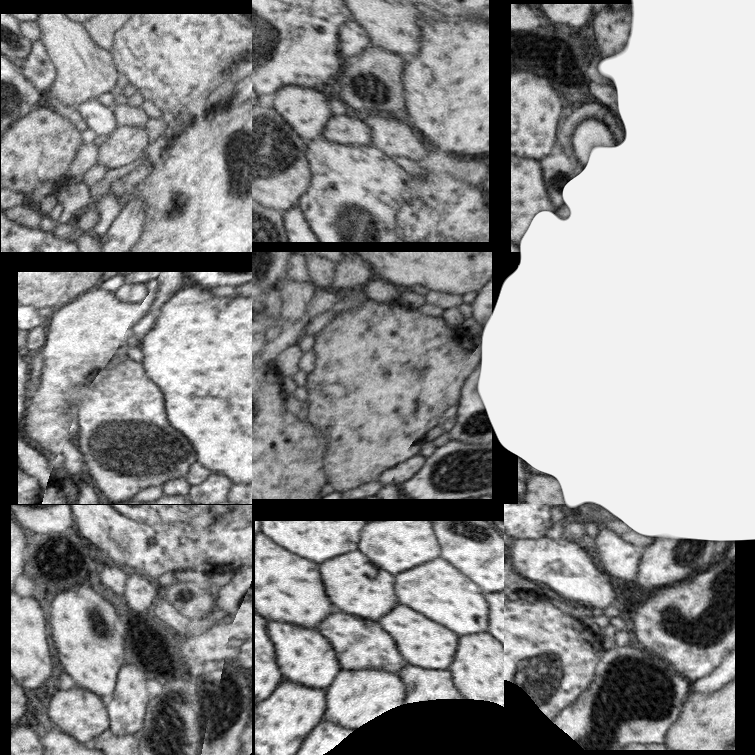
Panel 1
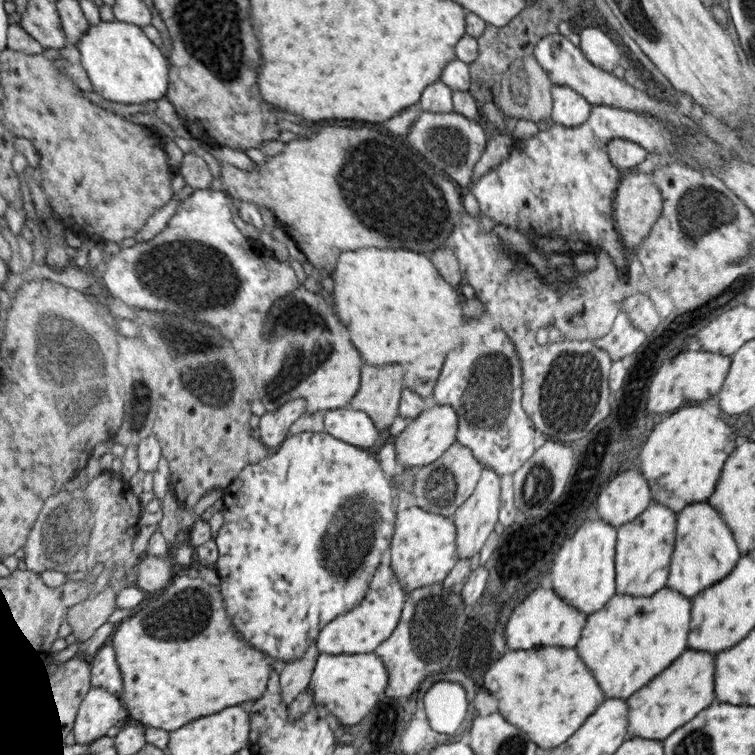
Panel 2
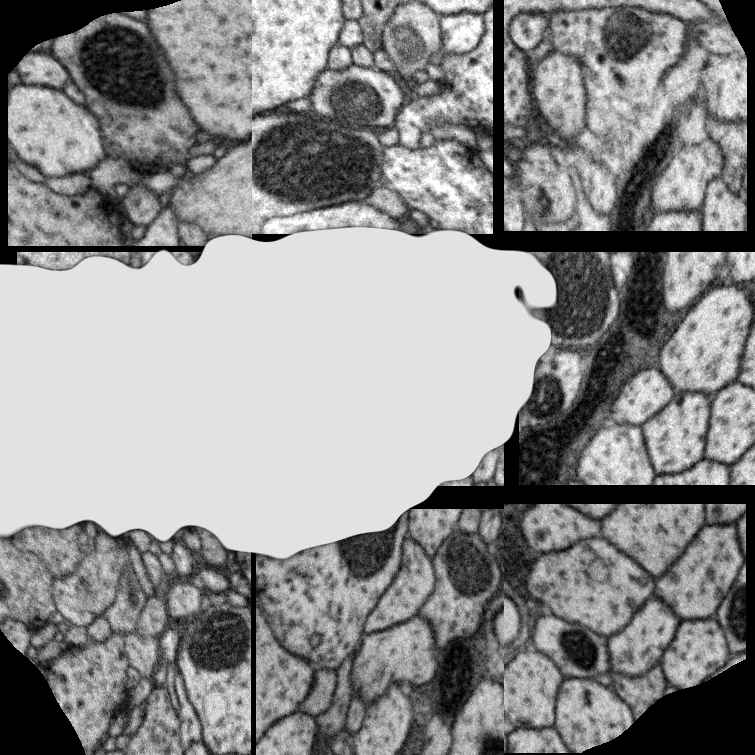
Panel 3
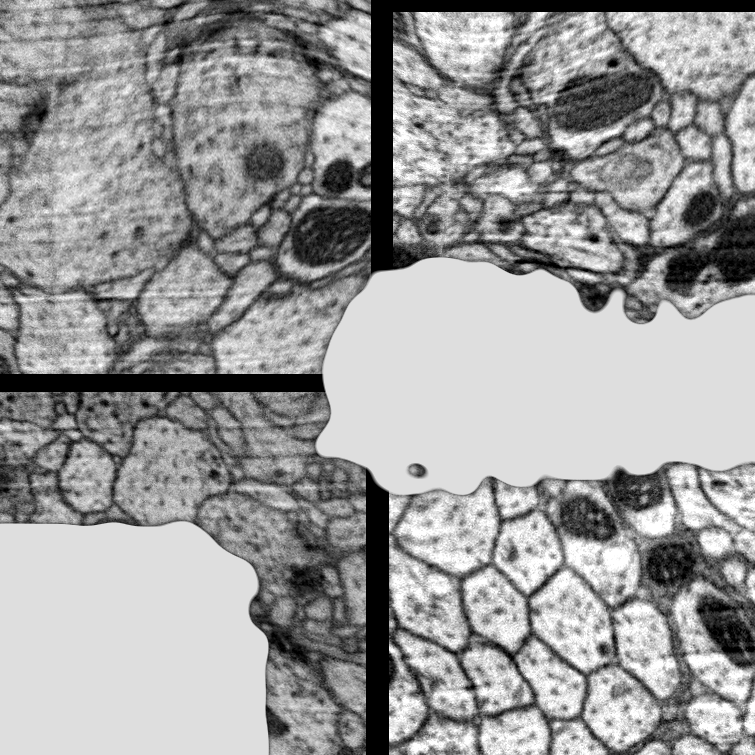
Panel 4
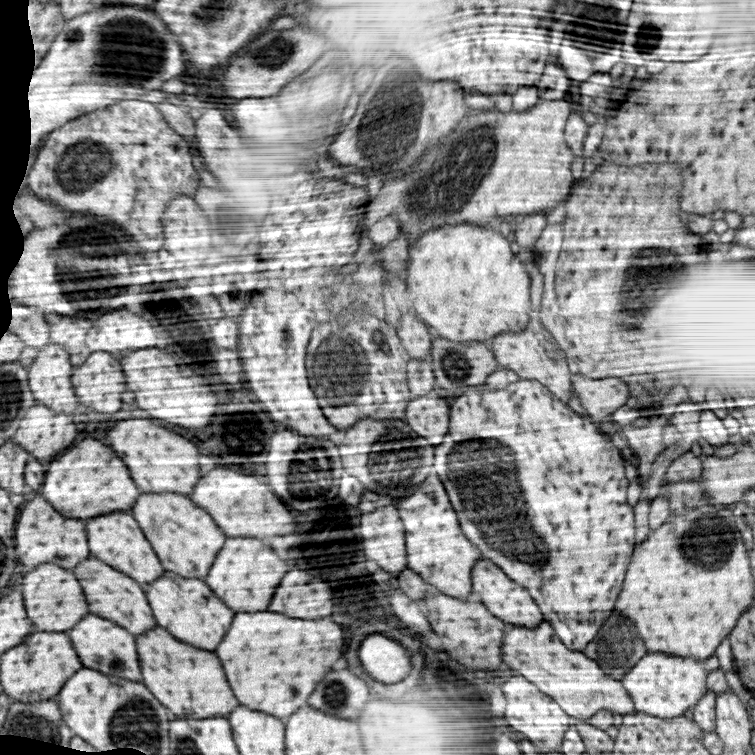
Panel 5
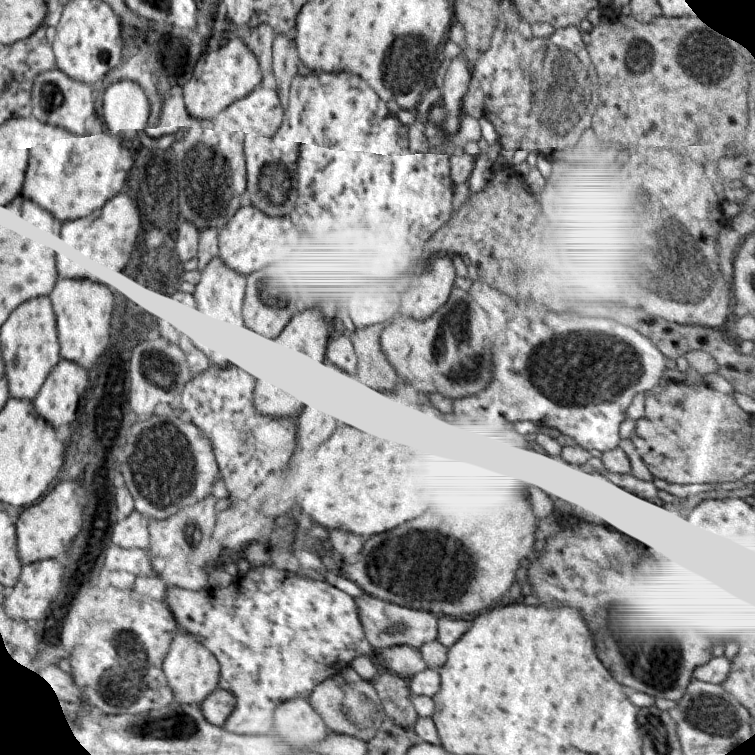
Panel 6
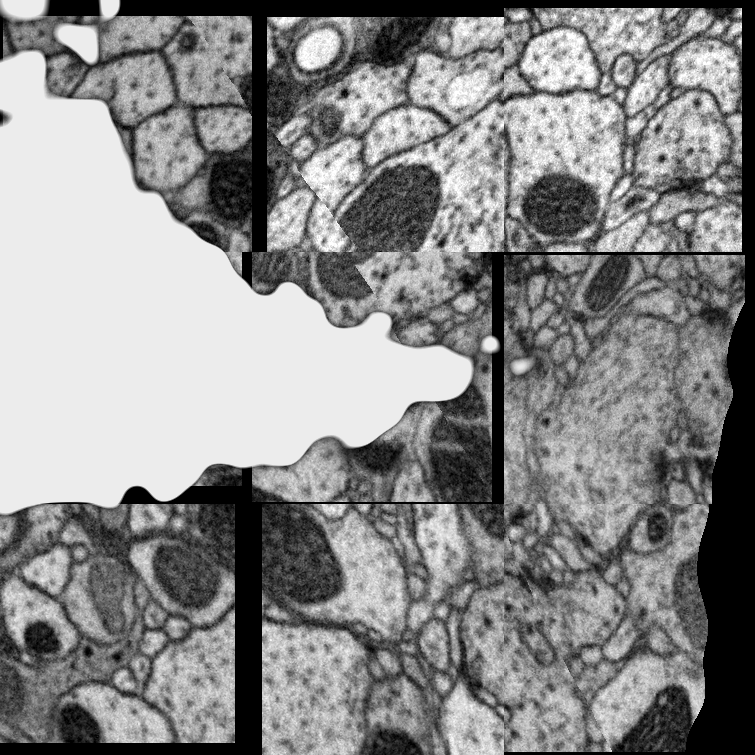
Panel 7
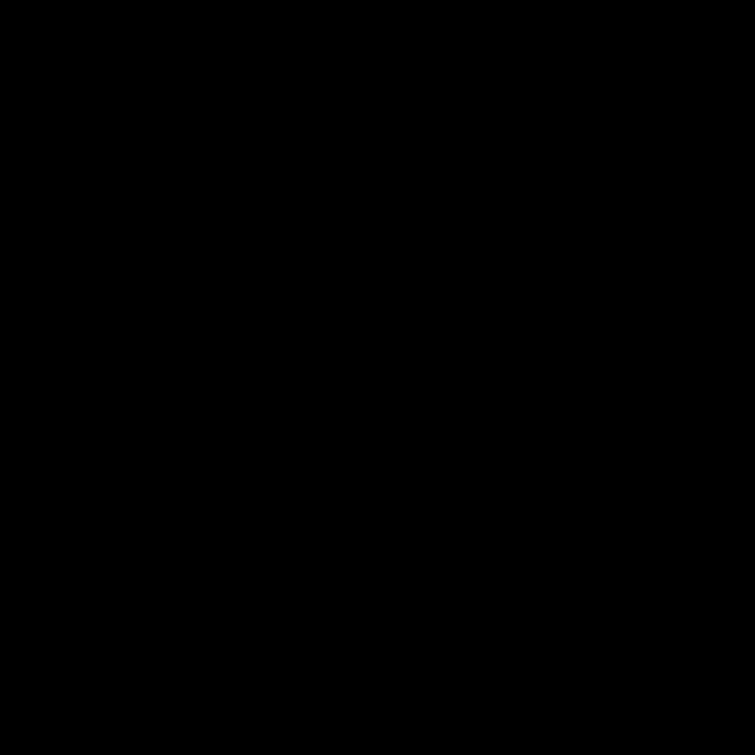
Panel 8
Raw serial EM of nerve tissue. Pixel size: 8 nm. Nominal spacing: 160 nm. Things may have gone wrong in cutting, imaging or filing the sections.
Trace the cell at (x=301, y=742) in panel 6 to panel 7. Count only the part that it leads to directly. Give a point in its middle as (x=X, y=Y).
(x=48, y=574)

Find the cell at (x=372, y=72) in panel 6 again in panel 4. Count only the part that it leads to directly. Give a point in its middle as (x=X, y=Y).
(x=169, y=469)

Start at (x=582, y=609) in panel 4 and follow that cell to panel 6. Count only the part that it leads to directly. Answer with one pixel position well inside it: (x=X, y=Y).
(x=29, y=346)

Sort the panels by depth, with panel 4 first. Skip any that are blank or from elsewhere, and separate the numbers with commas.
4, 1, 5, 7, 3, 2, 6

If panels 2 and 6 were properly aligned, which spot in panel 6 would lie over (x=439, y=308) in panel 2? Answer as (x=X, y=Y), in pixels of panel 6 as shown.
(x=334, y=492)

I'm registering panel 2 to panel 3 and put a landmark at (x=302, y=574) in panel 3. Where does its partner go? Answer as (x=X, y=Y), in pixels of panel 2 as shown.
(x=264, y=571)

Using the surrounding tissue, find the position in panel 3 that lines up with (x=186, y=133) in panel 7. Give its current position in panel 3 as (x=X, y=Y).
(x=576, y=509)

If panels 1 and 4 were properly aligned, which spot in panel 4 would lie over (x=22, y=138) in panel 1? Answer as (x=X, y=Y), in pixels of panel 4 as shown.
(x=219, y=519)

